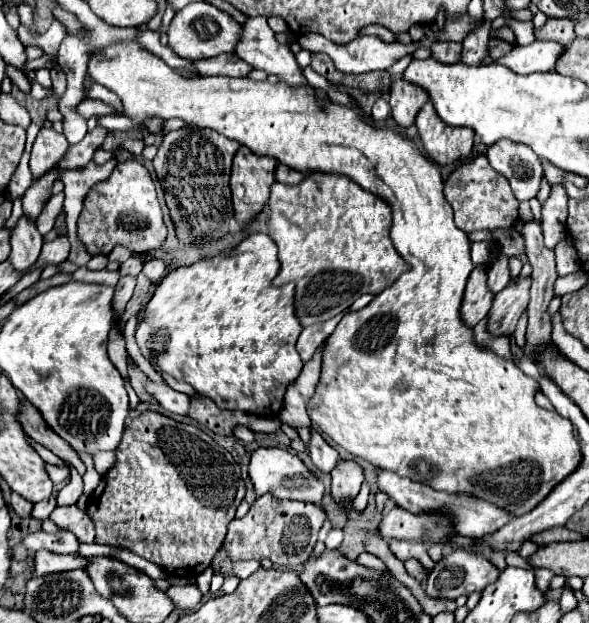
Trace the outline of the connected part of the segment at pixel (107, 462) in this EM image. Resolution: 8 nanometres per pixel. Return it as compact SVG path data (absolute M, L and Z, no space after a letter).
M99 452L99 454L95 454L95 470L99 474L105 474L113 466L113 462L115 462L115 454L113 452Z

